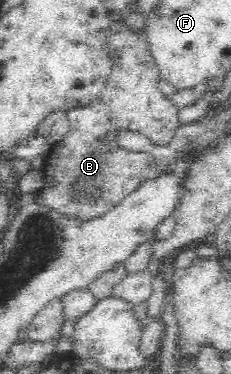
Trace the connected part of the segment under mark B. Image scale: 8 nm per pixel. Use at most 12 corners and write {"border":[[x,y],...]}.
{"border":[[113,22],[106,86],[67,112],[42,204],[100,216],[156,173],[180,128],[142,34]]}

